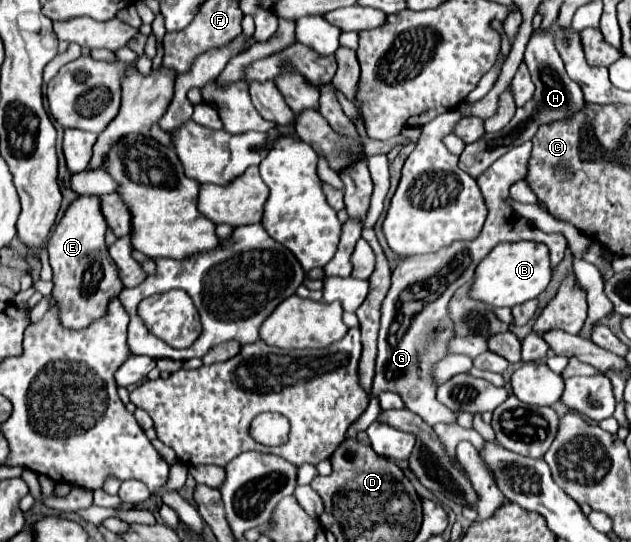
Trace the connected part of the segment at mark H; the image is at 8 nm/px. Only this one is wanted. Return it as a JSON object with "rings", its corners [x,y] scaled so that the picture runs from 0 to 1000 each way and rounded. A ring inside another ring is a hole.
{"rings":[[[845,57],[845,68],[838,72],[835,90],[832,90],[832,116],[835,116],[845,153],[848,153],[848,175],[829,197],[819,201],[816,216],[810,220],[810,227],[803,227],[800,238],[794,238],[791,245],[769,245],[759,260],[737,271],[737,279],[727,290],[727,312],[734,312],[746,327],[759,327],[784,293],[791,293],[807,275],[829,268],[832,260],[842,260],[857,231],[908,216],[914,205],[927,201],[924,168],[908,146],[899,142],[892,109],[886,105],[886,98],[876,83],[873,57],[867,57],[864,65],[857,65],[857,57]]]}

